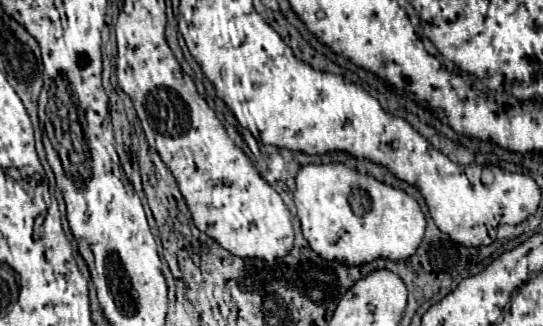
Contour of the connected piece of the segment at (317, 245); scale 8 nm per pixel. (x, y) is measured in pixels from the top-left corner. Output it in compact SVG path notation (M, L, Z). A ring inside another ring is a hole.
M344 164L302 166L296 176L294 204L302 222L302 234L310 248L324 260L340 260L340 264L368 264L376 258L394 262L408 260L416 254L426 230L426 218L412 196L370 176L358 174ZM354 190L364 190L370 202L364 192L354 194ZM350 204L354 212L362 216L356 216Z

